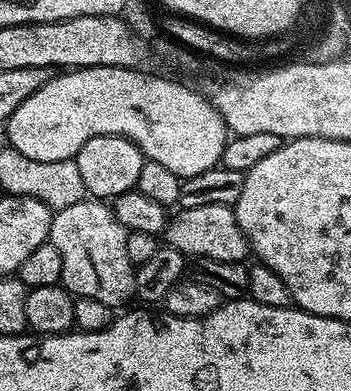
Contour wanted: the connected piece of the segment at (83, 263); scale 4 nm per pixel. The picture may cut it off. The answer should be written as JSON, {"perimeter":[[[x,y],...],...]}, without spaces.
{"perimeter":[[[86,199],[71,203],[53,214],[48,244],[55,246],[63,259],[61,284],[74,298],[86,297],[116,310],[134,300],[135,266],[127,259],[129,230],[115,219],[112,208],[104,200]]]}

